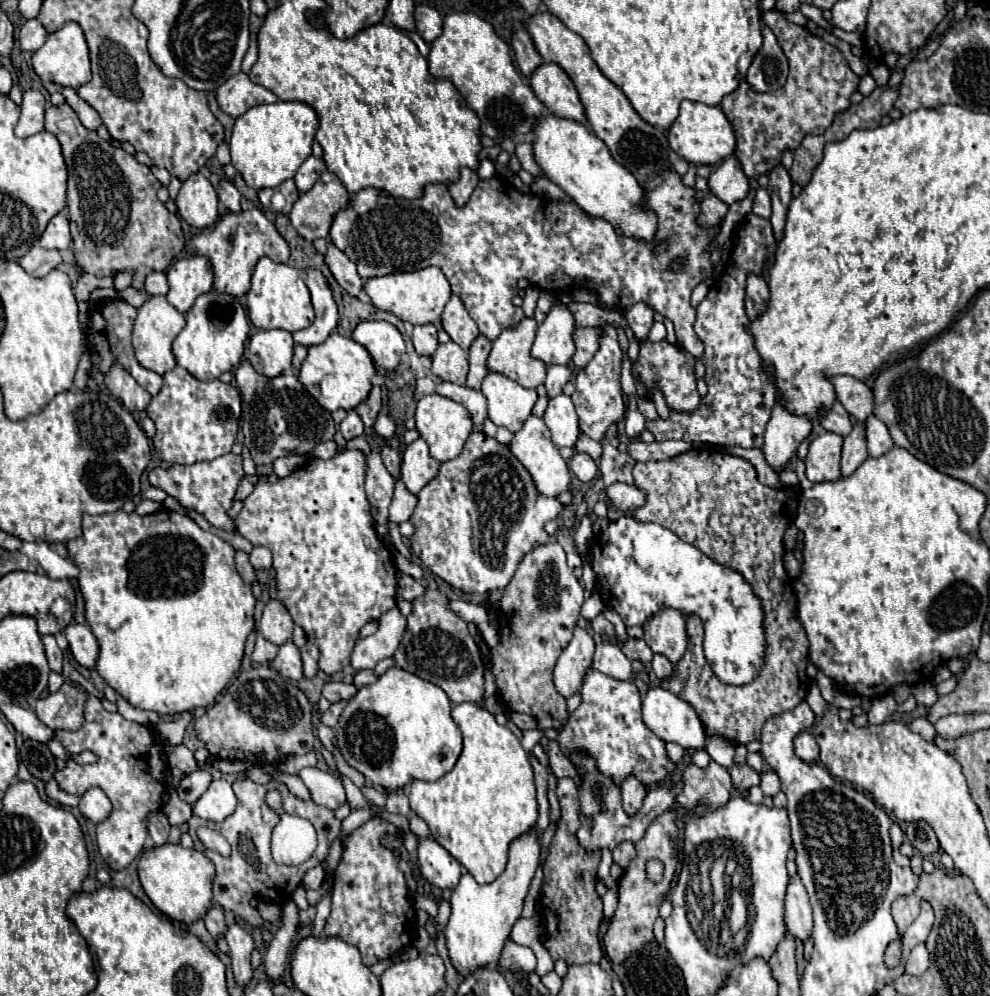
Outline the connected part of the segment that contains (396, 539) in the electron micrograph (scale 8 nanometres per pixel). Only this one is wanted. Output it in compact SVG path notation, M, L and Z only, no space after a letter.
M389 521L387 524L389 528L389 532L391 534L391 538L393 540L393 544L395 548L400 552L406 559L412 561L412 554L409 548L403 543L402 536L399 531L399 525L394 522Z

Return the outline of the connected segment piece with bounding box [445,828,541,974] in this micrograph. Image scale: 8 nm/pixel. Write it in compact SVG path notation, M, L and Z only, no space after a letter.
M535 828L515 838L509 846L507 868L501 876L497 876L491 884L479 884L469 872L463 872L461 882L453 888L451 896L451 918L445 926L447 948L453 966L461 974L469 974L477 968L483 968L491 962L497 962L501 950L511 934L513 924L521 916L523 900L529 892L535 870L539 868L541 858L541 836Z

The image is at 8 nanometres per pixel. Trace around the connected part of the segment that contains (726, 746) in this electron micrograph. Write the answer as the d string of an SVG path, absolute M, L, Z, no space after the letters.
M707 736L707 744L705 744L709 756L725 768L731 768L731 762L734 762L735 747L731 740L723 736Z

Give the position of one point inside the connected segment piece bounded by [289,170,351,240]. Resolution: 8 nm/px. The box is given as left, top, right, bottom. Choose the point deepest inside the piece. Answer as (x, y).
(314, 212)

